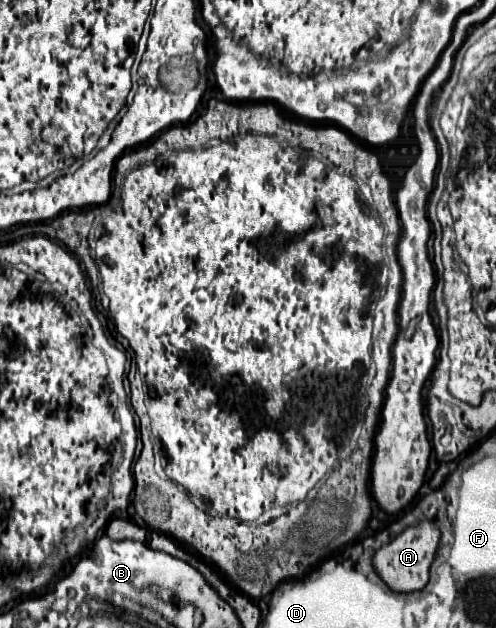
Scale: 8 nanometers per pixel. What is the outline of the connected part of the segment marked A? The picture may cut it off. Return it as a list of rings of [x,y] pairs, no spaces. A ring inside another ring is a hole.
[[[422,522],[422,524],[414,524],[406,528],[404,536],[402,534],[396,536],[388,546],[380,548],[374,554],[376,572],[396,592],[414,592],[424,588],[428,582],[428,568],[438,548],[438,538],[440,538],[440,532],[430,522]]]

